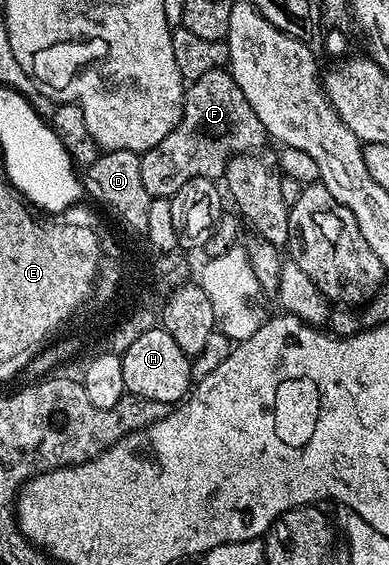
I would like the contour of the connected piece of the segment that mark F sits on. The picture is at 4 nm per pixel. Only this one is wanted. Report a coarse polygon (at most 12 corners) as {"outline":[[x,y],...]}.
{"outline":[[230,70],[197,77],[183,116],[142,152],[156,199],[265,140]]}

